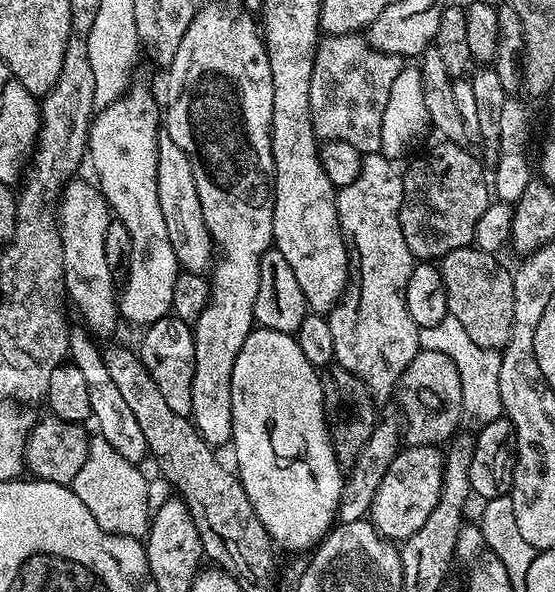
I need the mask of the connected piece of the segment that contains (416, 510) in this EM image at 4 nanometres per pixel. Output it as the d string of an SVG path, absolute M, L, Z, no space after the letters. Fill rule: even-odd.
M434 445L400 448L393 463L389 463L389 471L385 471L385 479L381 479L371 503L369 520L381 536L392 543L402 543L429 519L429 511L433 511L437 499L441 499L444 456L444 450Z

